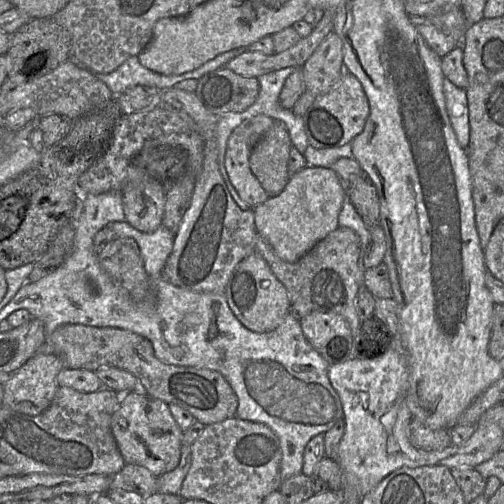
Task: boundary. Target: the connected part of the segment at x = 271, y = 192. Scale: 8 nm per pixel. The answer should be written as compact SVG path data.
M274 120L251 152L250 169L269 197L279 195L288 183L291 146L286 125L280 120Z

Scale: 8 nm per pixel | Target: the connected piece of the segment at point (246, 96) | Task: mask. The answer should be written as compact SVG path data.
M222 67L200 77L195 94L210 113L218 116L247 109L255 102L259 88L257 77L241 76Z

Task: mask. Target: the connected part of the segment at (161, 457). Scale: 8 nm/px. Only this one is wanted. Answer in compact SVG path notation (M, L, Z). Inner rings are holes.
M141 390L126 392L120 396L120 405L111 418L112 434L127 465L144 467L155 476L174 470L180 461L183 432L172 417L168 404L151 397Z

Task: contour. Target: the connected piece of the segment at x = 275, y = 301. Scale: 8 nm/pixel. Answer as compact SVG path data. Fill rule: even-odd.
M256 251L251 252L233 270L225 288L225 297L234 316L247 329L265 333L280 326L290 313L290 299L285 286L272 273Z

